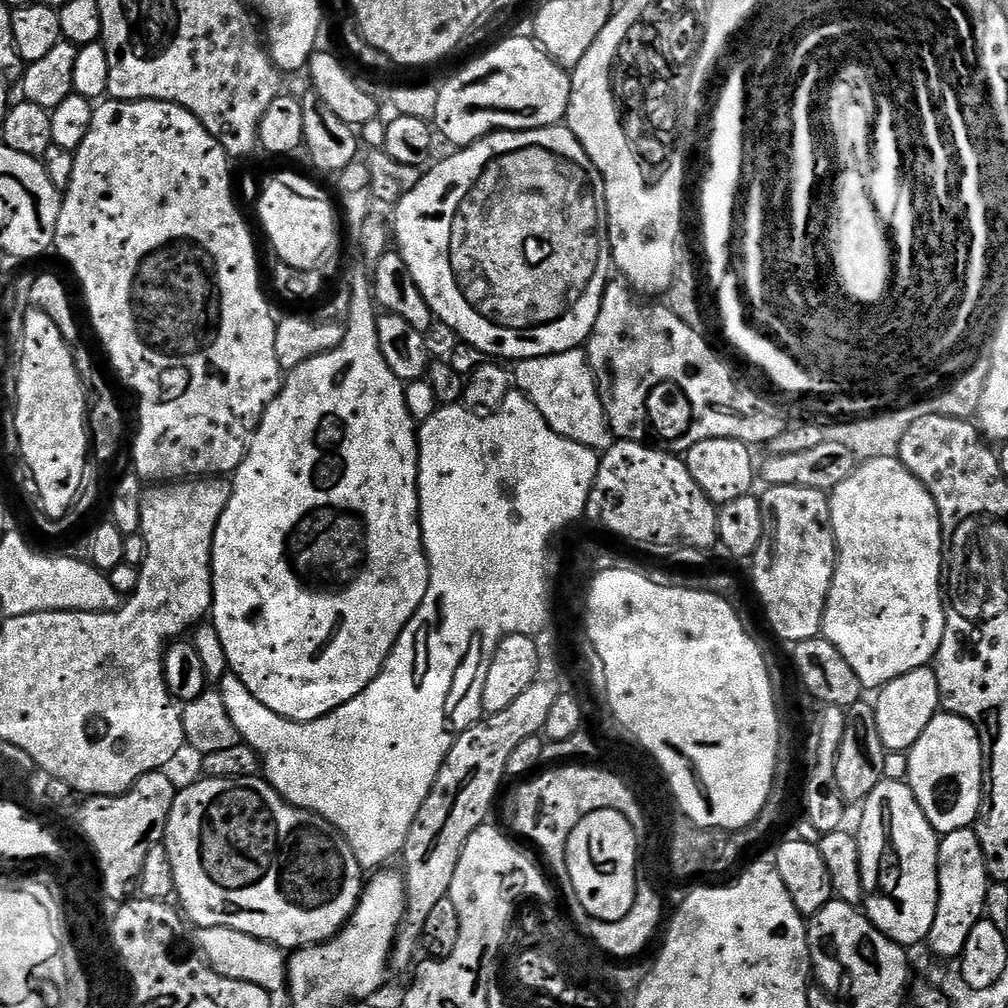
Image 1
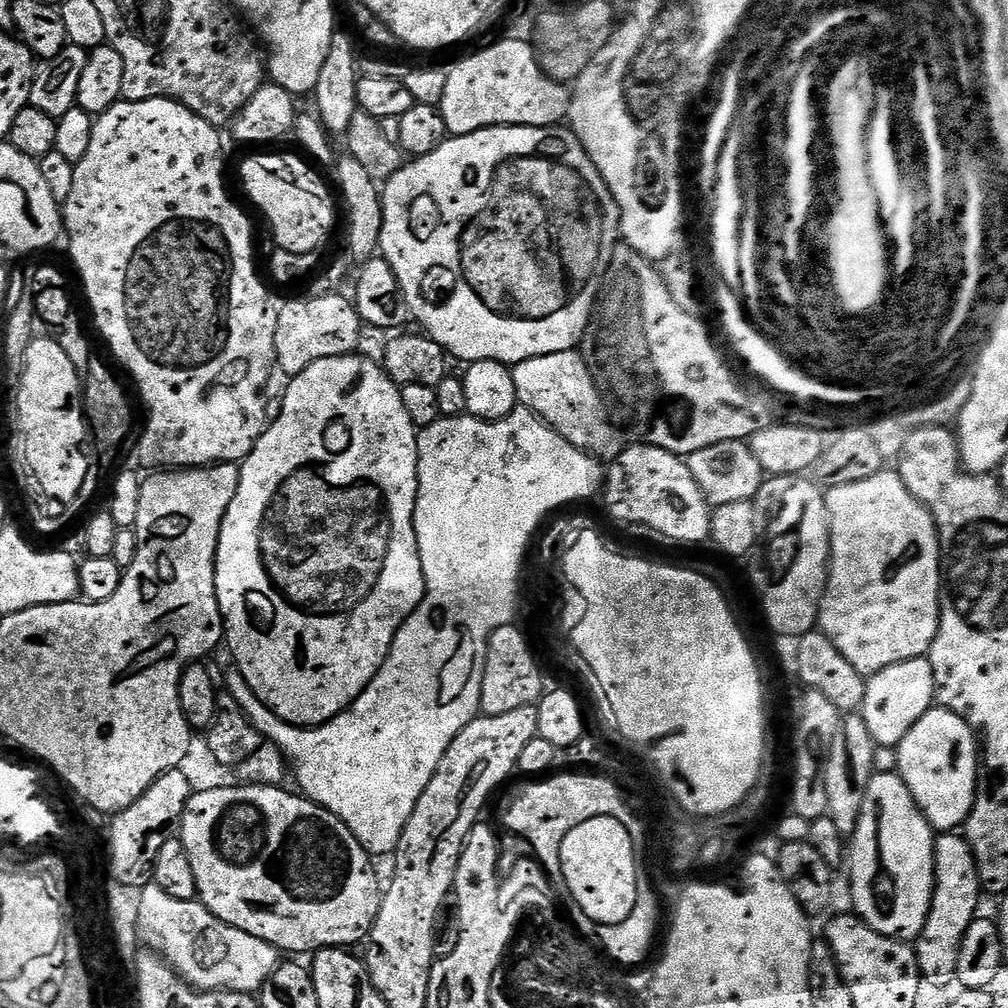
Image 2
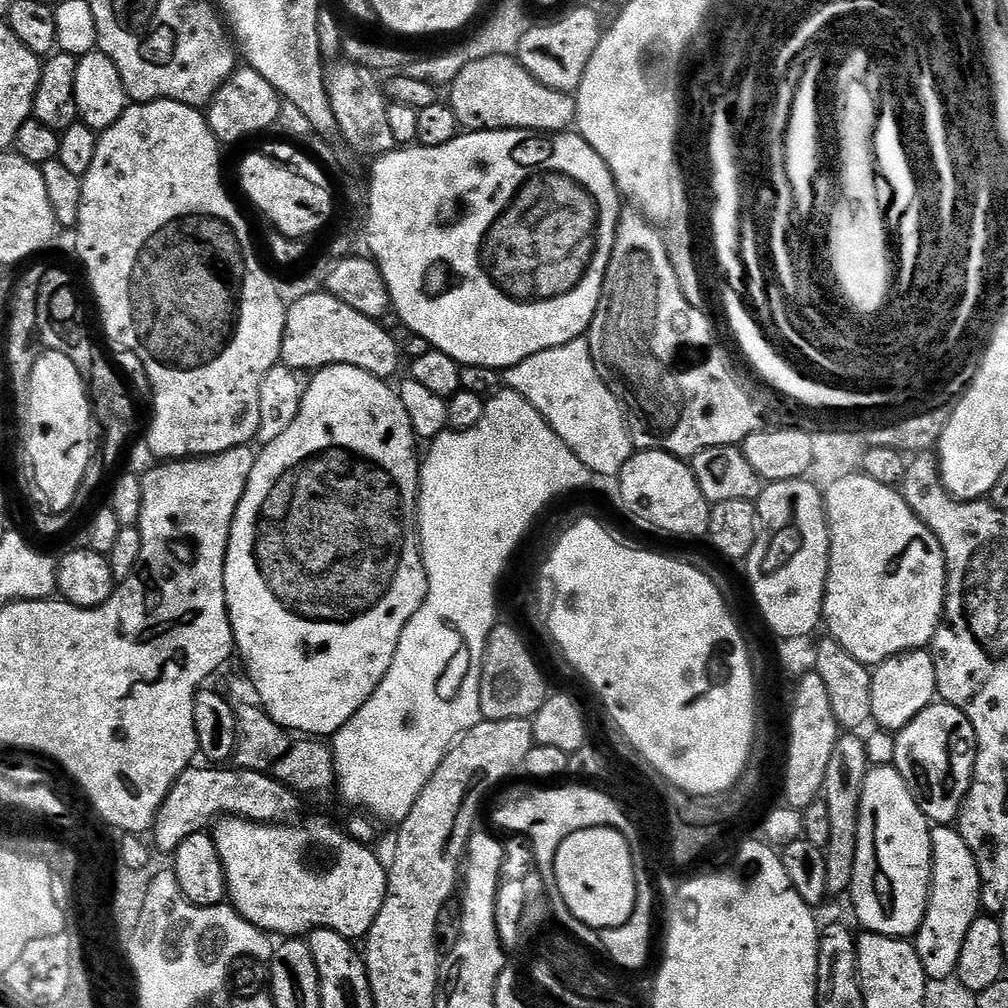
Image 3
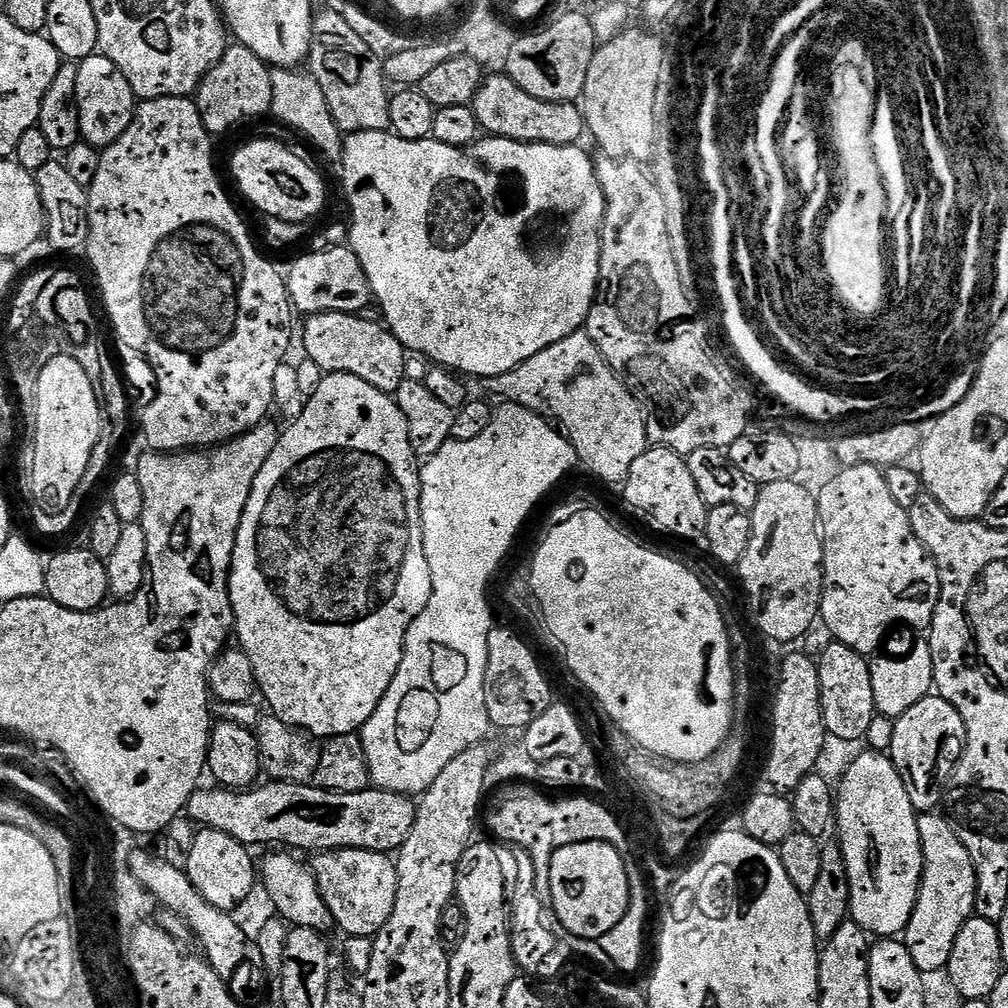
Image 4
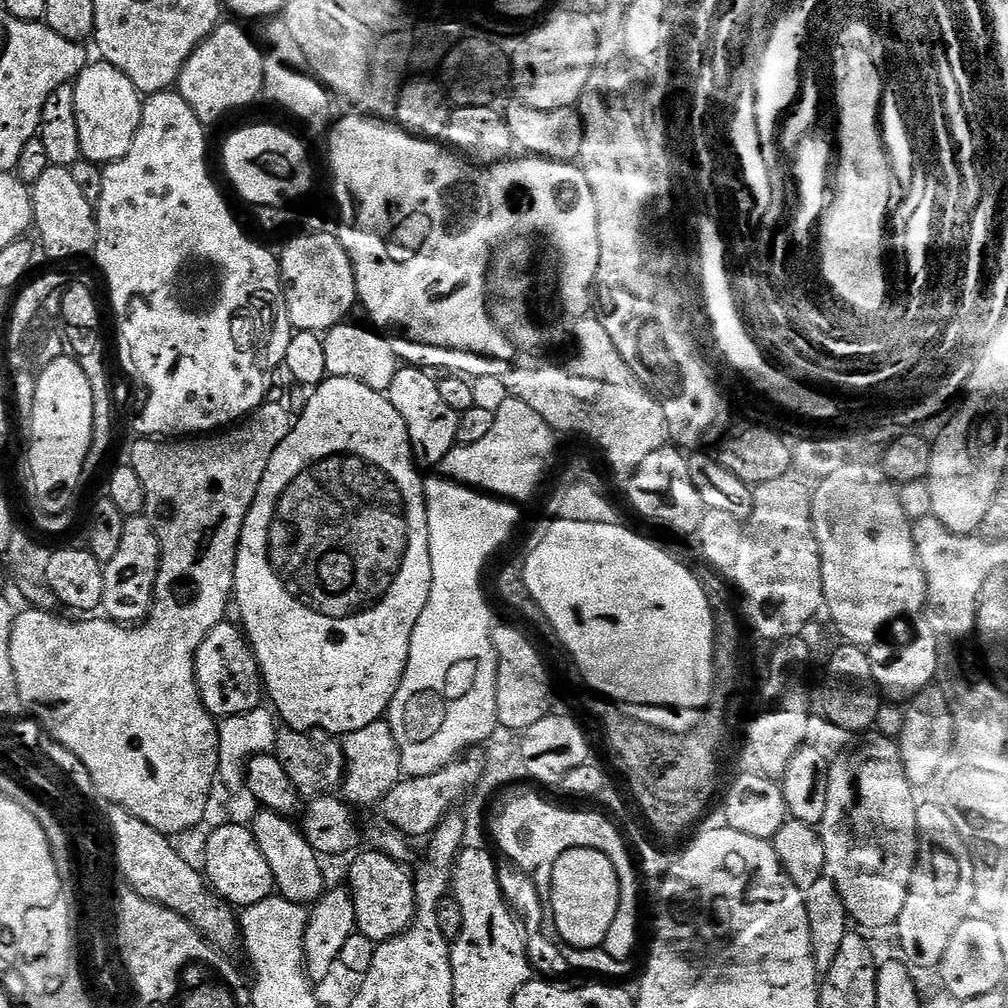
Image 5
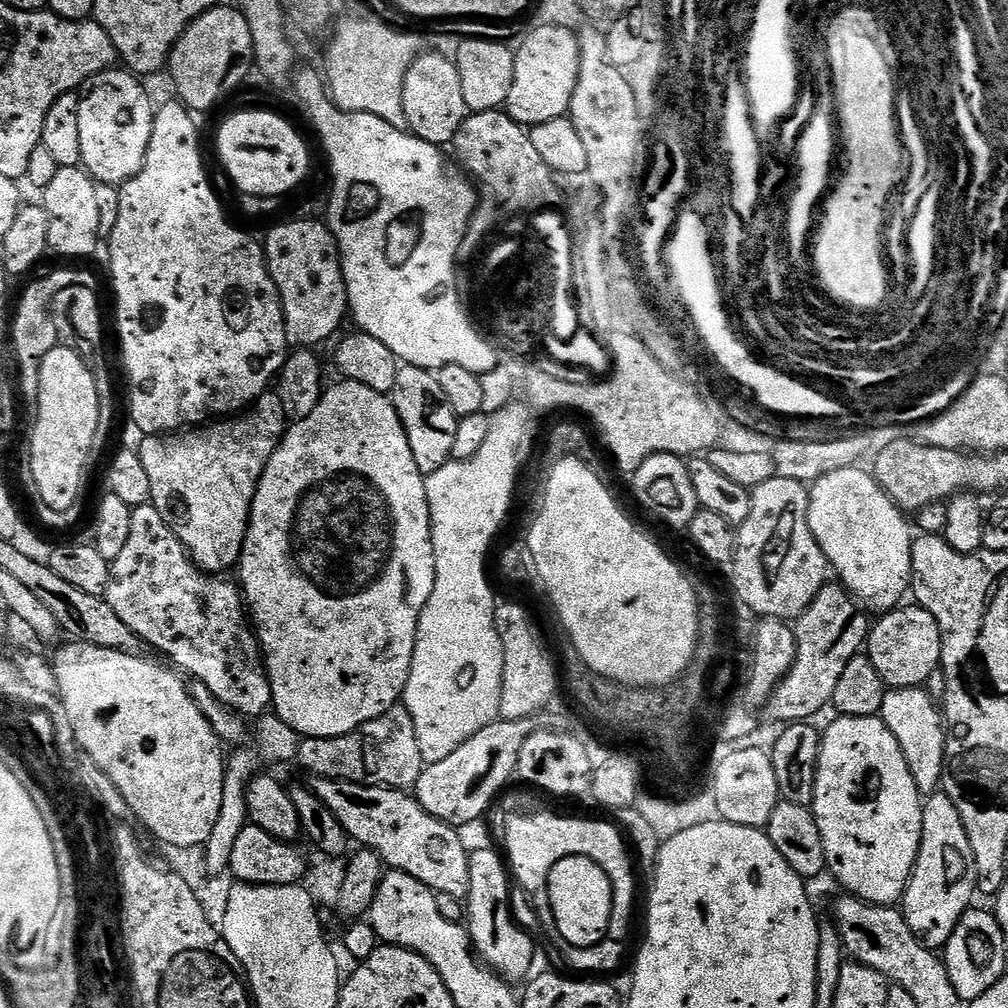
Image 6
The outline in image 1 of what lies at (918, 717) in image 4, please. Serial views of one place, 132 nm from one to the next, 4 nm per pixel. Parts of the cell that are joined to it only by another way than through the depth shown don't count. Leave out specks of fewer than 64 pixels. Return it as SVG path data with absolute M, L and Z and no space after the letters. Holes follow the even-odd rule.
M941 711L922 730L922 738L914 742L908 751L908 778L906 783L912 788L914 798L918 798L918 806L926 814L930 826L938 834L972 828L976 823L976 816L980 813L980 803L984 797L984 770L986 757L984 747L980 744L980 731L966 718Z

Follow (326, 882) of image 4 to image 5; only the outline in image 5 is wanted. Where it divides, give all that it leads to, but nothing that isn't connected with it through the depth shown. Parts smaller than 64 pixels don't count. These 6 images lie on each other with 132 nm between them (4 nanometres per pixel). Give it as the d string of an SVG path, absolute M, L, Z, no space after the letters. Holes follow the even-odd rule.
M361 851L355 857L357 860L348 872L347 883L354 898L356 927L360 934L372 941L393 940L412 925L416 916L416 885L401 861L391 860L384 852L367 851Z

